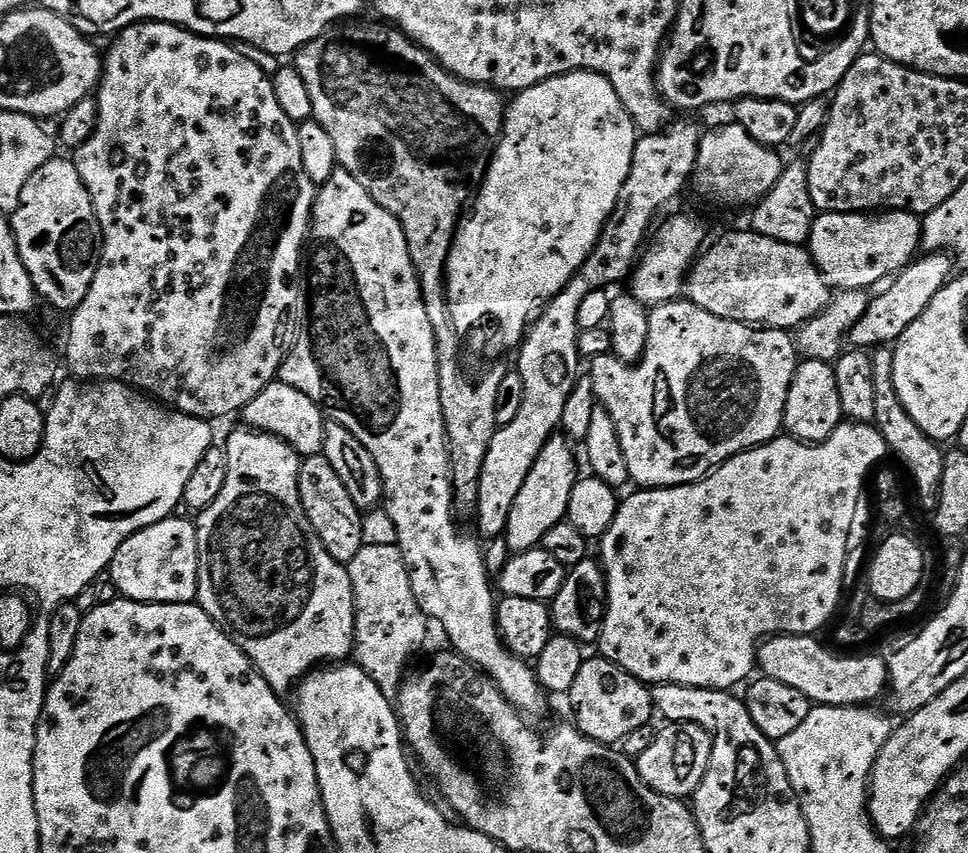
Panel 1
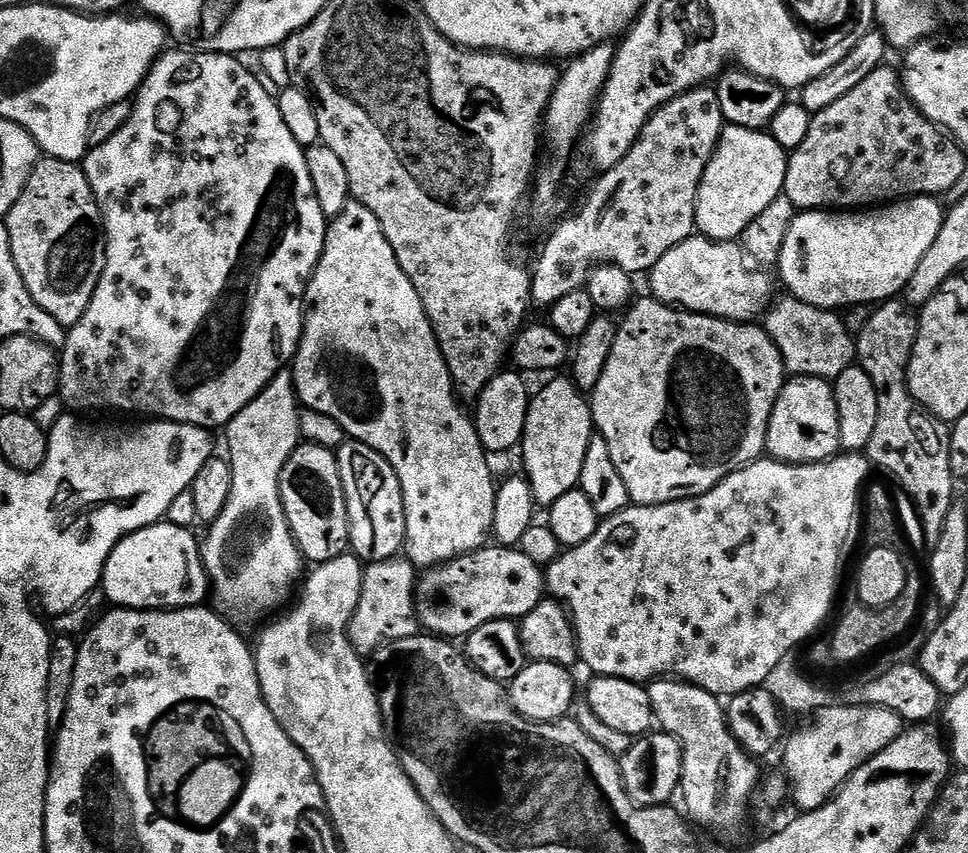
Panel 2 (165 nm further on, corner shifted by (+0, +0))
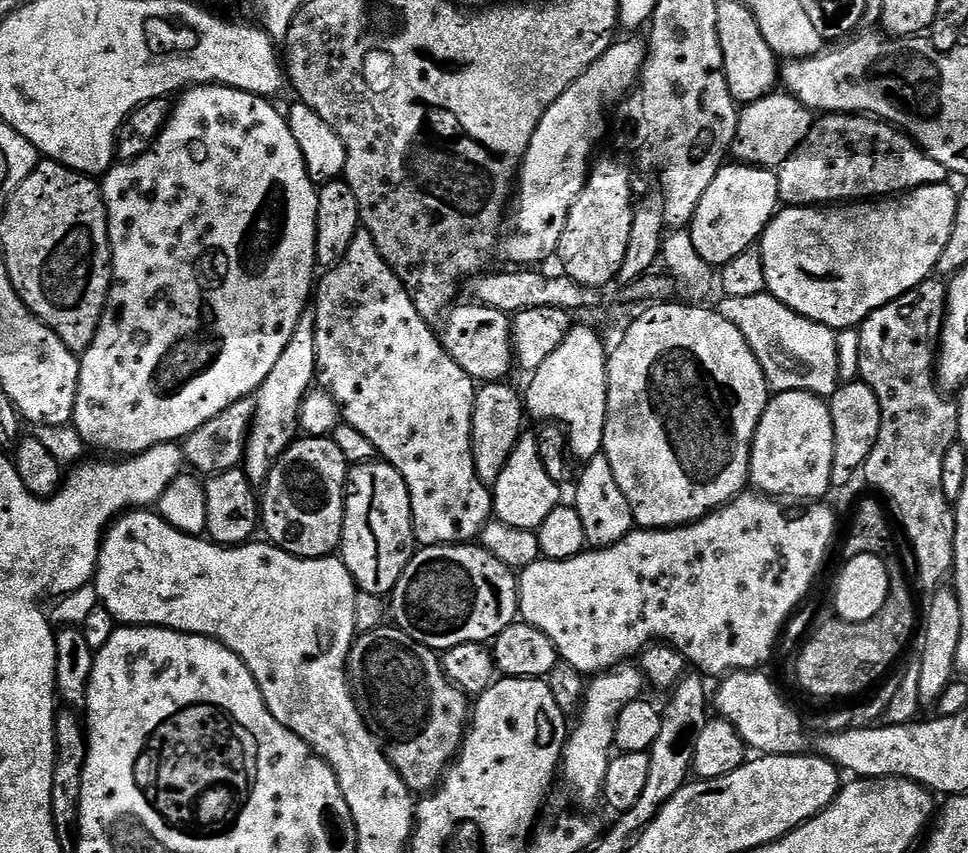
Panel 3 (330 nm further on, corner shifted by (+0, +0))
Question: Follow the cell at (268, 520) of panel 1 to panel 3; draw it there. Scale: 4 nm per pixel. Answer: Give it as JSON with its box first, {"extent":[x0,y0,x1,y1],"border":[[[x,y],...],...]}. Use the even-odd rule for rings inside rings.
{"extent":[242,310,317,486],"border":[[[305,310],[298,326],[294,326],[290,343],[286,345],[286,350],[282,350],[274,370],[266,374],[266,382],[262,382],[262,386],[254,394],[256,409],[242,465],[244,473],[254,486],[262,486],[268,481],[270,470],[274,470],[278,458],[292,445],[301,431],[300,407],[317,379],[317,358],[316,314],[315,311]]]}

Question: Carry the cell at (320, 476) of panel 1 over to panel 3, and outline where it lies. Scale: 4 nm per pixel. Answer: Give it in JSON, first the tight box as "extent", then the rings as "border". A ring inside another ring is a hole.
{"extent":[260,435,349,560],"border":[[[305,435],[293,440],[292,445],[278,458],[274,470],[270,470],[268,481],[262,485],[260,511],[263,531],[268,531],[267,539],[291,556],[301,556],[307,560],[333,555],[340,547],[344,529],[344,494],[348,486],[349,467],[342,450],[338,450],[336,443],[328,436]]]}

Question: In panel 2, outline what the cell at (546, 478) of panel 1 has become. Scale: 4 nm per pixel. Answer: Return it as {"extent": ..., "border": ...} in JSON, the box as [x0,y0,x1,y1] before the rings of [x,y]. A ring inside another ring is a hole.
{"extent":[518,379,594,509],"border":[[[571,379],[552,380],[528,402],[524,439],[518,449],[524,455],[523,475],[532,497],[541,509],[548,509],[562,494],[573,491],[582,478],[582,462],[594,435],[589,397]]]}

